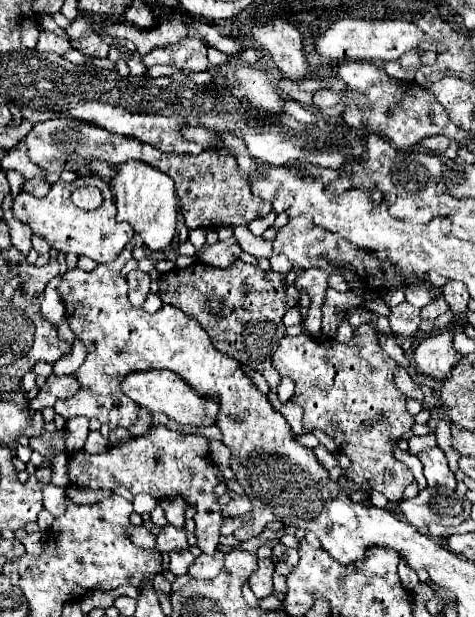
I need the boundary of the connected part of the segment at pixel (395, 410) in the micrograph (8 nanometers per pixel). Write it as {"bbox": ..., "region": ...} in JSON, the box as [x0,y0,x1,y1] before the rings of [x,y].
{"bbox":[273,324,415,504],"region":[[[361,324],[353,338],[345,344],[337,344],[335,340],[315,342],[309,336],[283,336],[277,352],[273,354],[273,366],[281,376],[289,376],[295,380],[293,400],[303,406],[303,426],[307,430],[323,430],[329,435],[339,450],[351,460],[351,468],[347,470],[347,478],[353,482],[371,480],[375,490],[387,496],[389,502],[397,504],[403,498],[403,490],[413,482],[413,474],[401,462],[397,462],[391,454],[391,440],[397,440],[401,434],[411,430],[415,418],[405,408],[405,396],[397,390],[393,382],[393,370],[397,366],[395,360],[387,356],[387,352],[379,346],[379,334],[371,324]]]}

